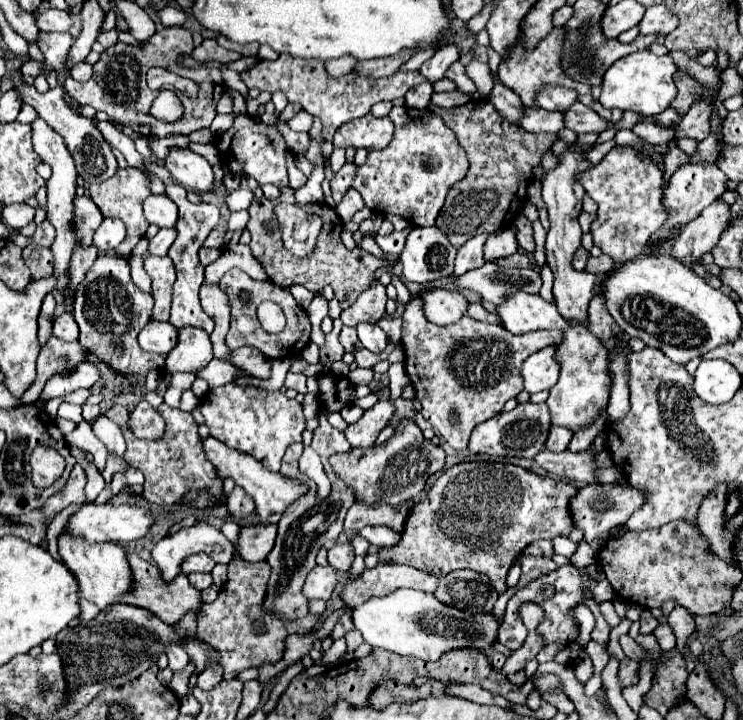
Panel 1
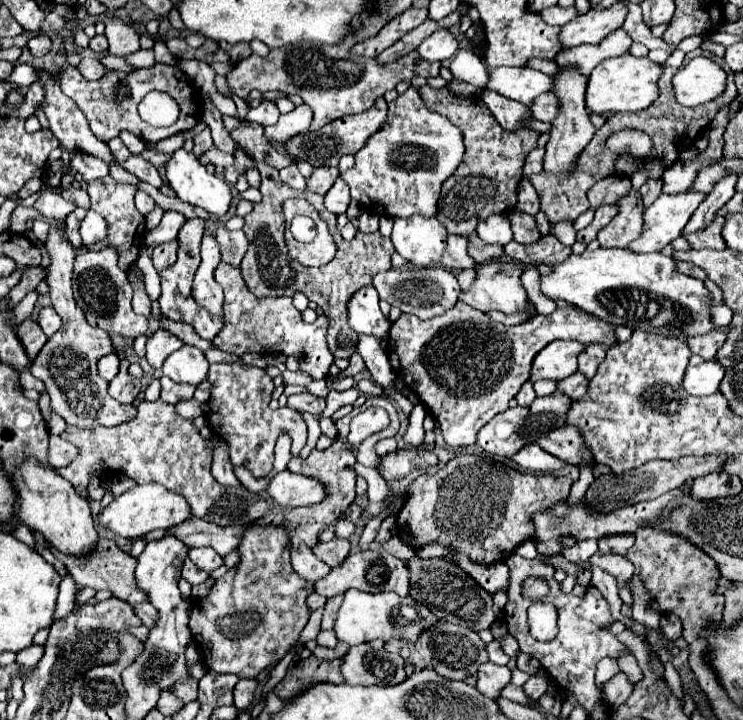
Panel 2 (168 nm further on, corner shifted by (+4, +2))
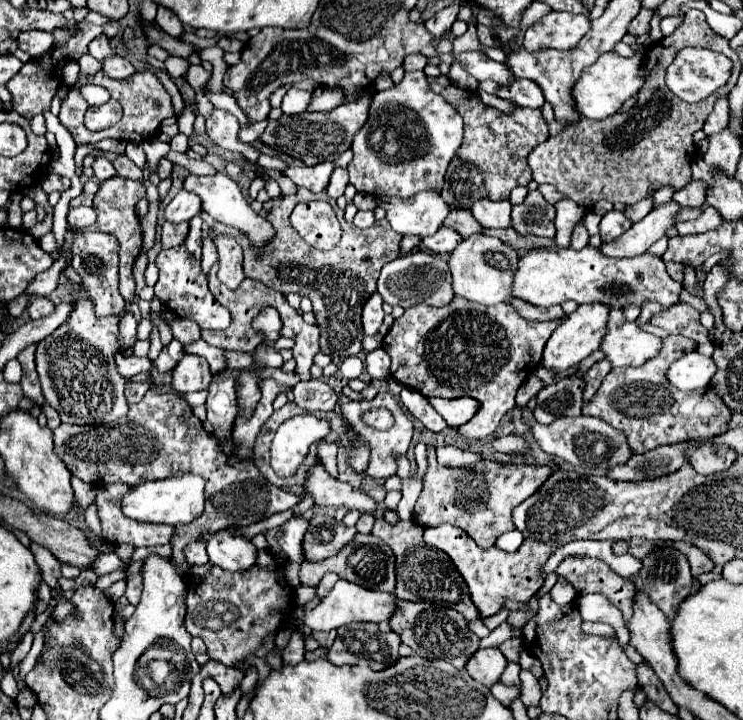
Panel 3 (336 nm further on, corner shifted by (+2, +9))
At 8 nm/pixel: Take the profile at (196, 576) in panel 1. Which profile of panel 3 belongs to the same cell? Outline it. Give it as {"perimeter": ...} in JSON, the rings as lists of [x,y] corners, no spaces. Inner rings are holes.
{"perimeter":[[[197,539],[197,541],[189,543],[189,545],[183,549],[185,559],[187,559],[191,565],[205,565],[205,563],[209,561],[205,547],[207,547],[207,543],[205,543],[203,539]]]}

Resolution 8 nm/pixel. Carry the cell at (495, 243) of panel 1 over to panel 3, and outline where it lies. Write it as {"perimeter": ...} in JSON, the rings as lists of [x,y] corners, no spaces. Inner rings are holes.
{"perimeter":[[[481,199],[481,201],[475,201],[473,203],[471,213],[473,213],[473,217],[483,227],[507,229],[511,225],[511,203],[509,201],[489,201],[489,199]]]}

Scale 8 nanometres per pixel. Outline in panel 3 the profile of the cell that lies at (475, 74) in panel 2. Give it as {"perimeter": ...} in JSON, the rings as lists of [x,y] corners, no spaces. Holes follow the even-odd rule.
{"perimeter":[[[453,63],[451,65],[451,73],[449,73],[449,79],[453,83],[457,83],[459,87],[467,87],[469,91],[475,91],[477,89],[477,81],[465,71],[465,67],[461,67],[459,63]]]}

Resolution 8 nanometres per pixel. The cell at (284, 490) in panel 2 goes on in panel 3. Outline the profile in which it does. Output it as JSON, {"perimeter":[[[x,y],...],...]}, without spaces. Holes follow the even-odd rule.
{"perimeter":[[[315,465],[309,479],[305,481],[305,491],[313,497],[315,505],[321,507],[347,507],[359,513],[373,513],[377,503],[373,497],[363,493],[361,489],[351,487],[339,479],[331,479],[323,465]]]}

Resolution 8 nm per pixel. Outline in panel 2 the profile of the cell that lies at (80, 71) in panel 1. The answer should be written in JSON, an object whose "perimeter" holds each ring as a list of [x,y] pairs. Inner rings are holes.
{"perimeter":[[[89,56],[87,58],[81,58],[77,70],[81,72],[81,76],[85,80],[99,80],[103,74],[107,74],[107,70],[99,64],[99,60],[97,58],[89,58]]]}

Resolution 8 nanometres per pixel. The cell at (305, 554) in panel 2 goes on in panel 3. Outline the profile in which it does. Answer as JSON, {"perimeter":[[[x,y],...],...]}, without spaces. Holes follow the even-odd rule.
{"perimeter":[[[293,515],[277,531],[277,543],[281,545],[281,551],[285,551],[285,555],[291,561],[297,561],[297,563],[303,563],[305,561],[303,547],[301,547],[301,539],[303,539],[307,527],[309,527],[307,519]]]}

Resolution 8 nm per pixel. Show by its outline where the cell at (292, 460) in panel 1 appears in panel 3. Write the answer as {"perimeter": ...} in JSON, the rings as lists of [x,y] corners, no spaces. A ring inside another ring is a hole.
{"perimeter":[[[371,409],[363,415],[363,419],[375,429],[389,429],[389,425],[393,425],[393,415],[389,415],[387,409]]]}

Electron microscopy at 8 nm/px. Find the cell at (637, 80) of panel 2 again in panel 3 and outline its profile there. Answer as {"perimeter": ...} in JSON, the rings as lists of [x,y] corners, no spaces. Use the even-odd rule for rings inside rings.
{"perimeter":[[[617,53],[601,55],[593,65],[585,67],[581,77],[573,85],[573,101],[575,109],[585,119],[605,119],[619,111],[619,107],[631,97],[637,95],[643,85],[643,53],[635,53],[633,57],[625,59]]]}

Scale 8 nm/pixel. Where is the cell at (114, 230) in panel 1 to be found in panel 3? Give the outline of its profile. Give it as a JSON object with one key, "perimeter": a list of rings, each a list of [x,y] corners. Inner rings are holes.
{"perimeter":[[[75,207],[75,209],[69,209],[67,213],[67,223],[69,227],[75,227],[75,229],[89,229],[97,219],[97,213],[93,207]]]}

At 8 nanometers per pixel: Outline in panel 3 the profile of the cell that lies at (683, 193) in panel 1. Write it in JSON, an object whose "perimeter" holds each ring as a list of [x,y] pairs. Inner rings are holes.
{"perimeter":[[[669,201],[661,205],[659,209],[653,209],[647,217],[633,223],[621,237],[603,243],[601,251],[607,257],[635,257],[645,253],[657,239],[665,235],[669,227],[675,225],[675,215],[681,207],[675,201]]]}

